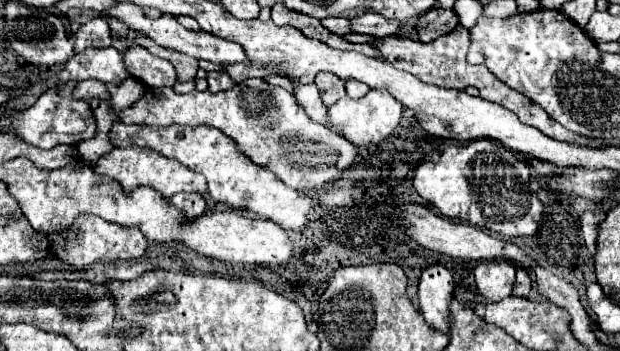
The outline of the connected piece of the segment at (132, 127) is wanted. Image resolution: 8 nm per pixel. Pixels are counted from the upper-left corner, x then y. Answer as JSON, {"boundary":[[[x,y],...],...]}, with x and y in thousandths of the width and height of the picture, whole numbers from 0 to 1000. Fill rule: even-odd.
{"boundary":[[[187,348],[177,370],[177,399],[184,416],[235,416],[252,427],[255,439],[284,456],[303,473],[313,490],[332,501],[335,553],[345,575],[358,575],[377,598],[403,598],[419,621],[439,621],[452,632],[461,655],[490,655],[497,638],[497,604],[503,598],[506,575],[500,558],[461,530],[452,507],[445,507],[432,479],[413,473],[397,439],[384,427],[377,399],[371,399],[361,376],[342,359],[274,359],[274,365],[252,365],[252,359],[226,359],[226,353],[200,353]]]}

